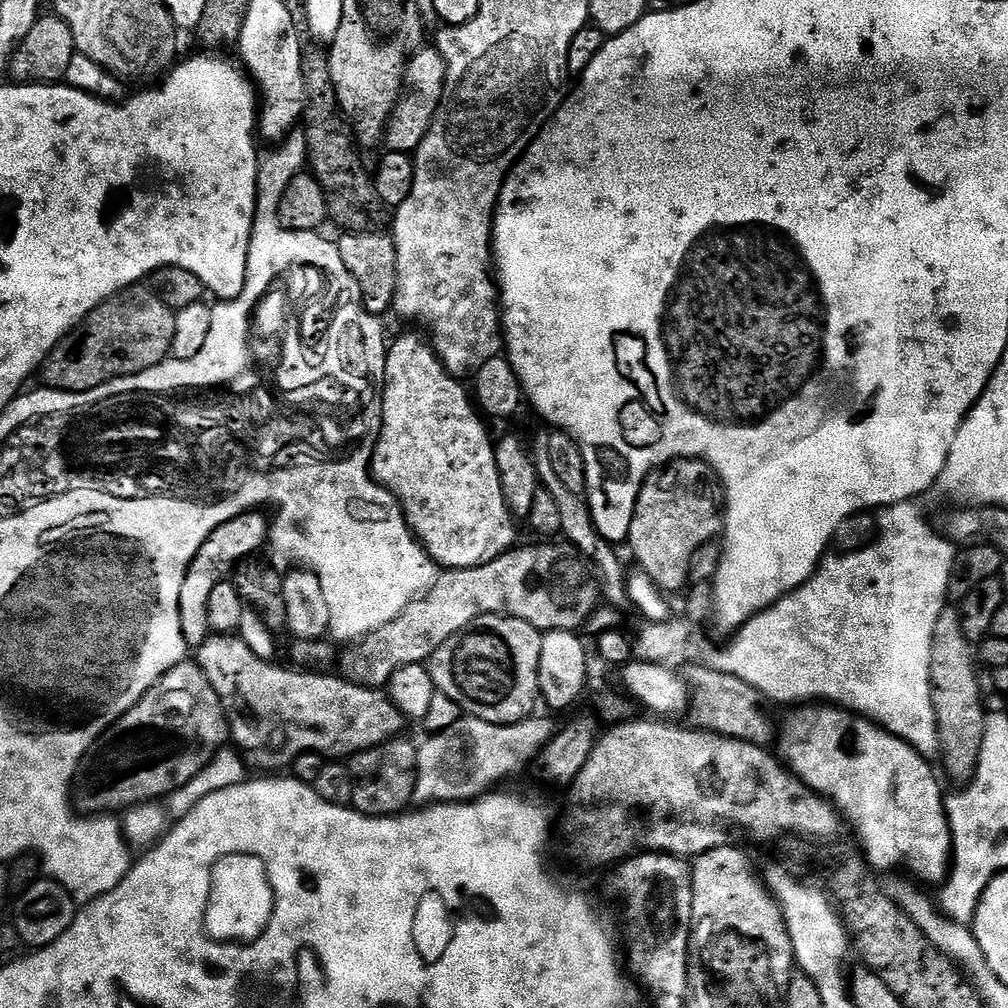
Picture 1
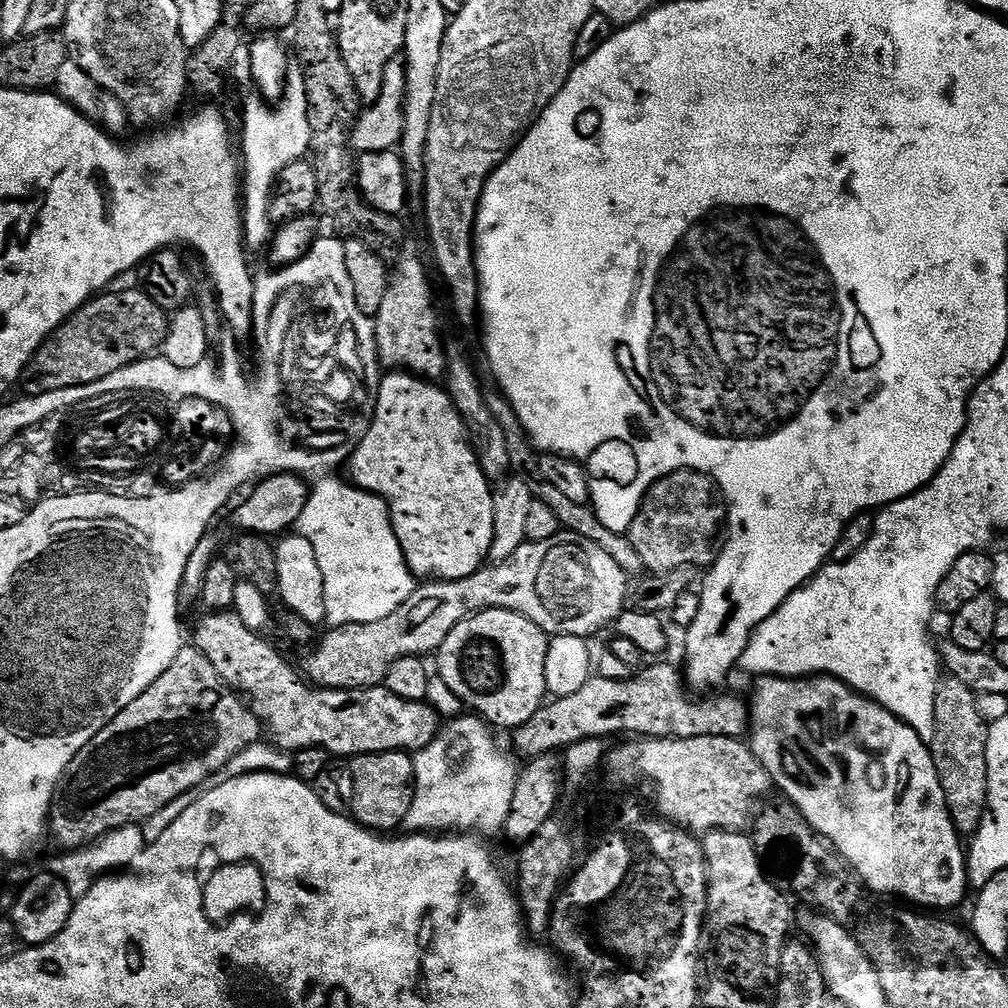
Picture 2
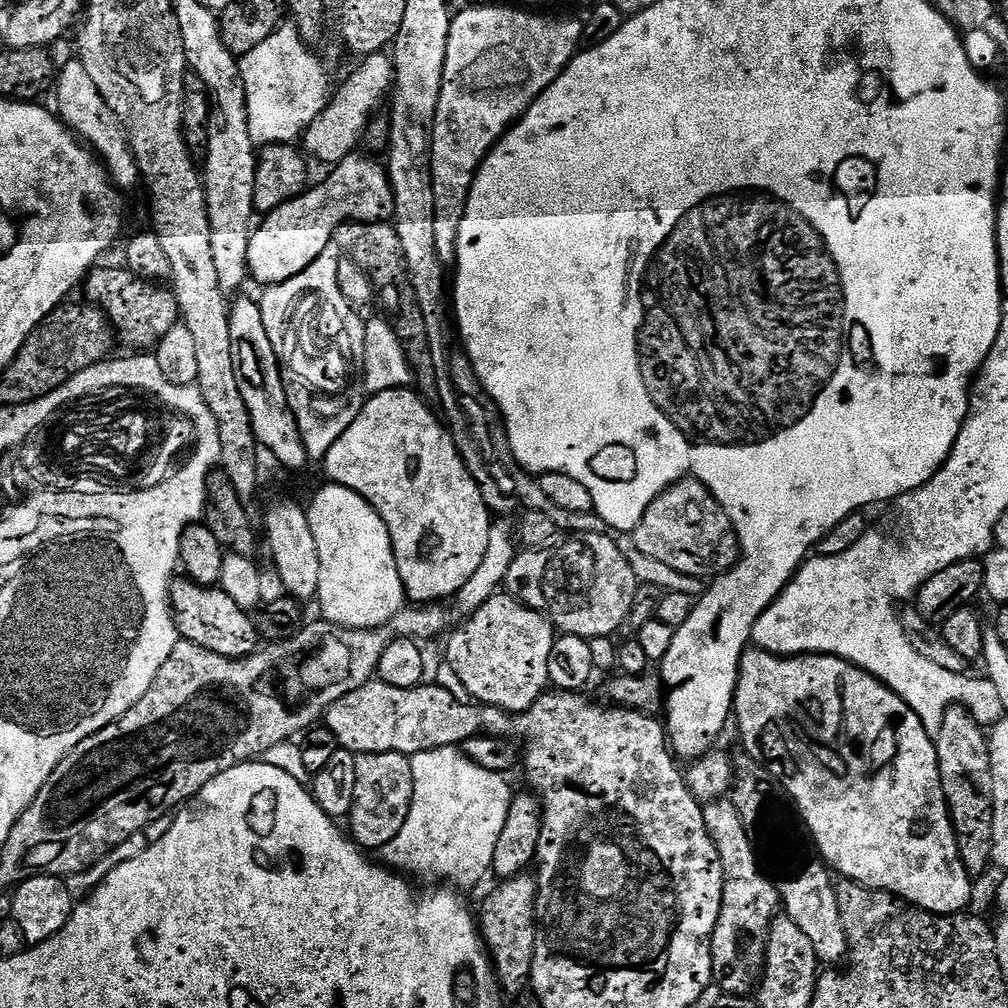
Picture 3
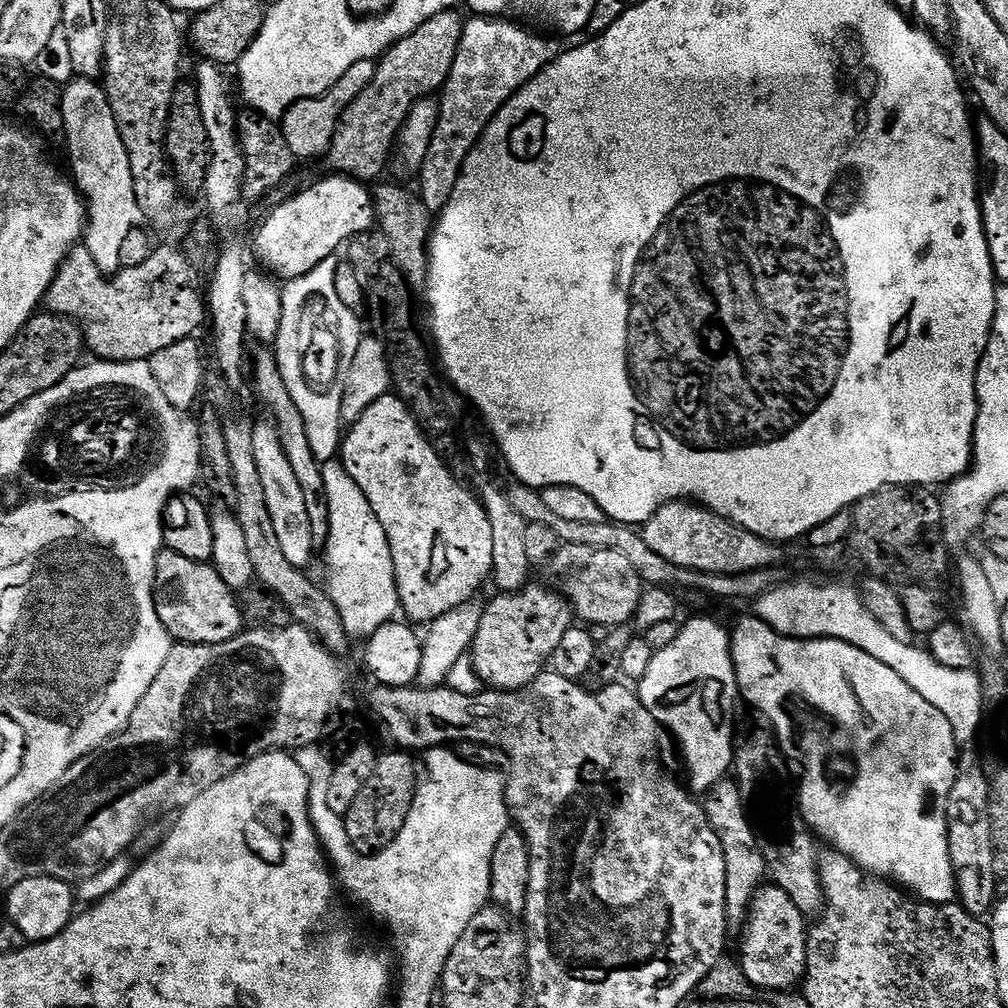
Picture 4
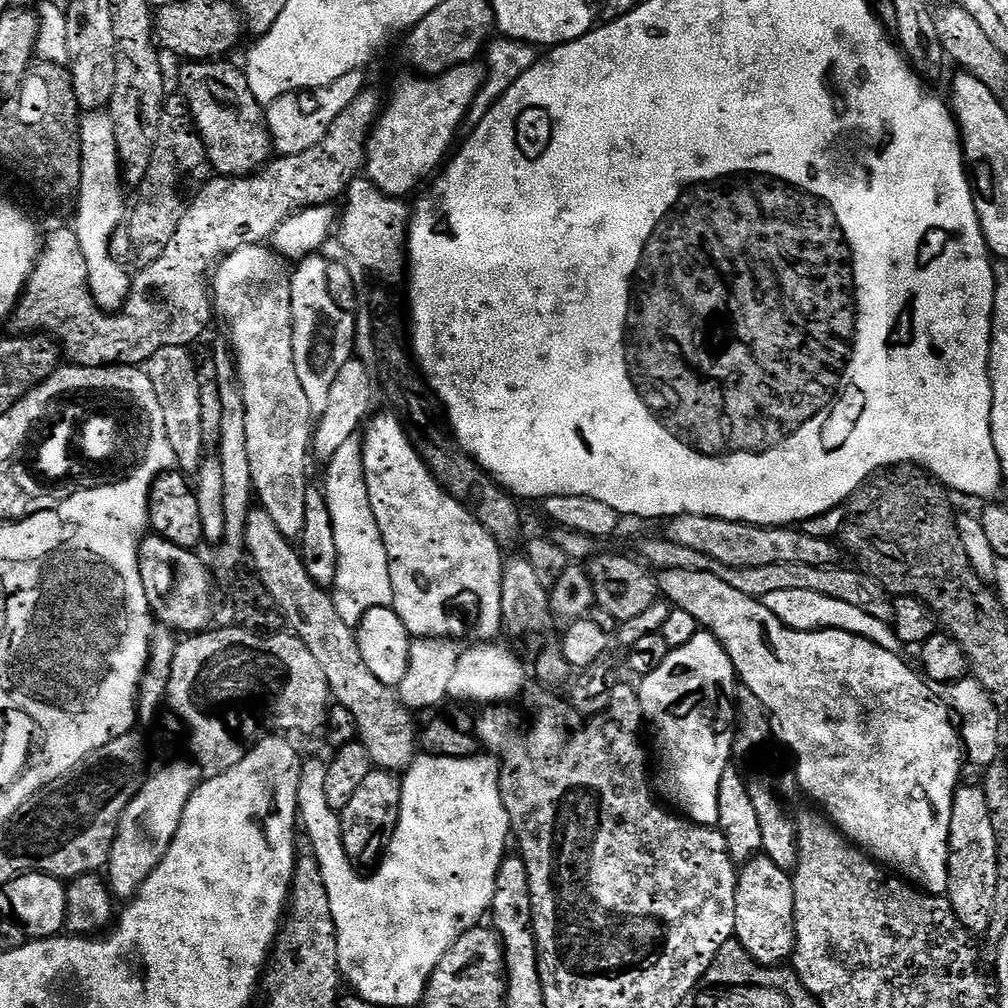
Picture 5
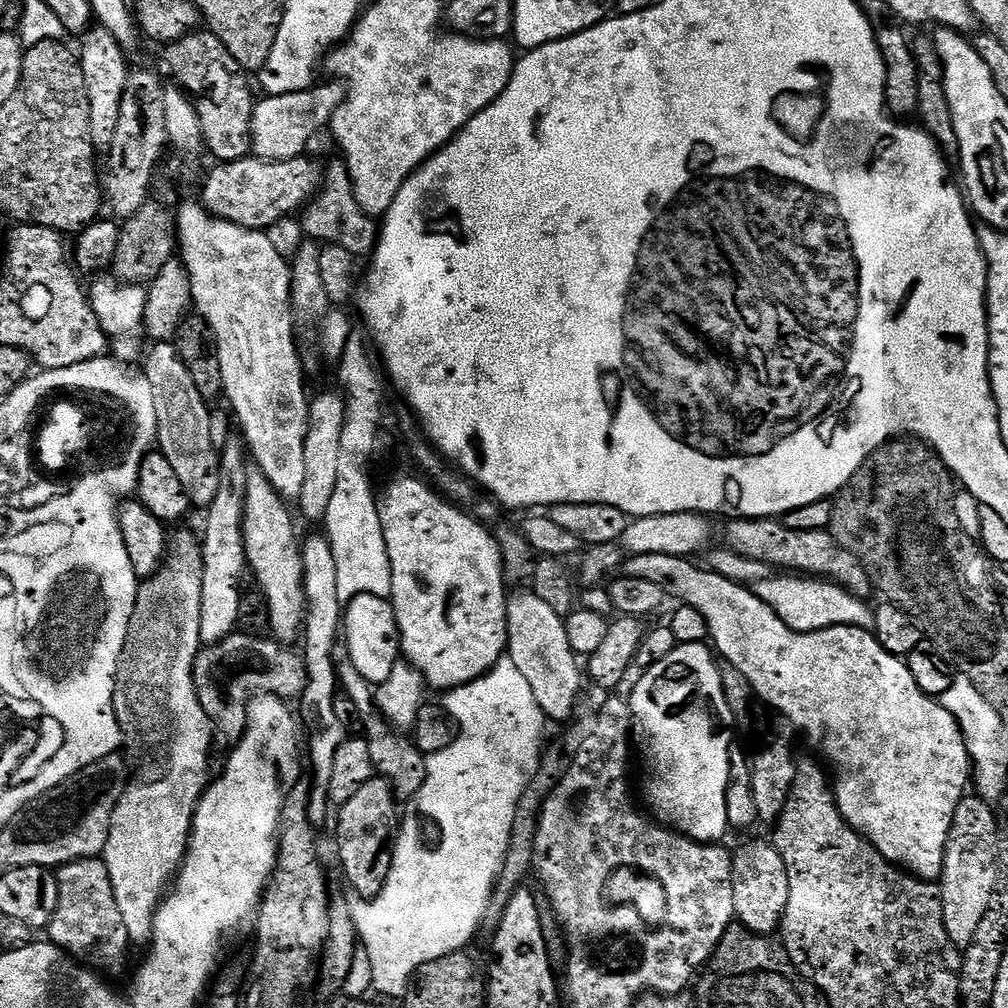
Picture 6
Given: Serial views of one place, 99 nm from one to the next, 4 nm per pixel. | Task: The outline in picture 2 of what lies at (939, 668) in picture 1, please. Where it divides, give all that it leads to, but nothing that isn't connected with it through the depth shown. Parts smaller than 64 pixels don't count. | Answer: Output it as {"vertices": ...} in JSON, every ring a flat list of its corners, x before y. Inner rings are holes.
{"vertices":[[945,675,936,688,934,738,930,741,934,766,946,794,948,809,957,833,971,834,980,825,988,807,988,767,986,738,988,724,976,705,977,693,970,691,955,676]]}

